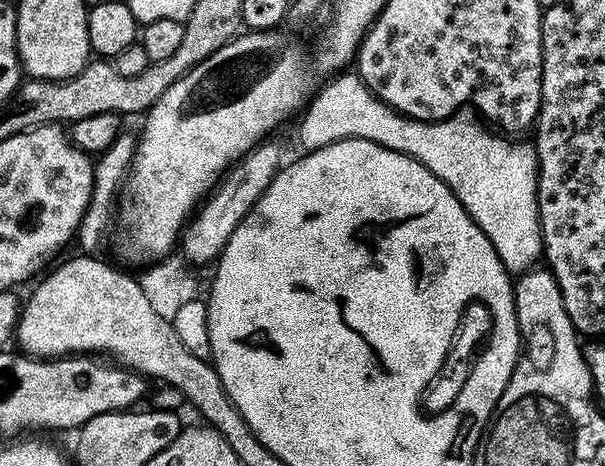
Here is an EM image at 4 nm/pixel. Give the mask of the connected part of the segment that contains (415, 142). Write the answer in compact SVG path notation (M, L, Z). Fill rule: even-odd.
M354 71L339 72L327 81L330 82L319 93L315 92L312 100L305 106L306 114L298 125L298 141L303 145L303 150L319 149L349 137L359 137L408 155L428 167L428 171L432 171L436 179L440 179L452 190L464 211L468 211L480 231L488 235L506 270L511 274L521 275L539 264L542 257L542 232L538 218L538 155L534 152L533 144L526 142L525 145L522 139L511 140L509 136L499 135L485 124L477 125L472 118L462 117L466 115L447 117L445 121L416 121L405 117L376 97Z

